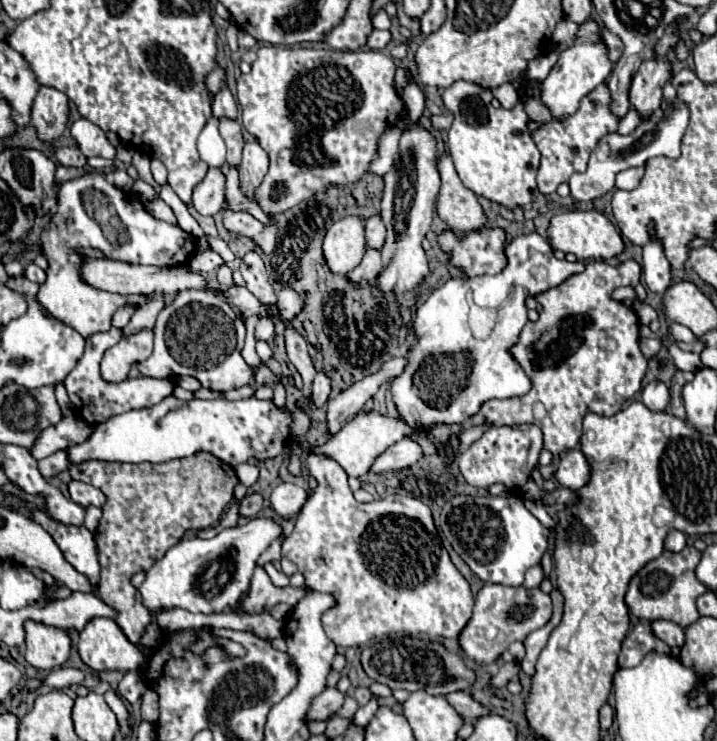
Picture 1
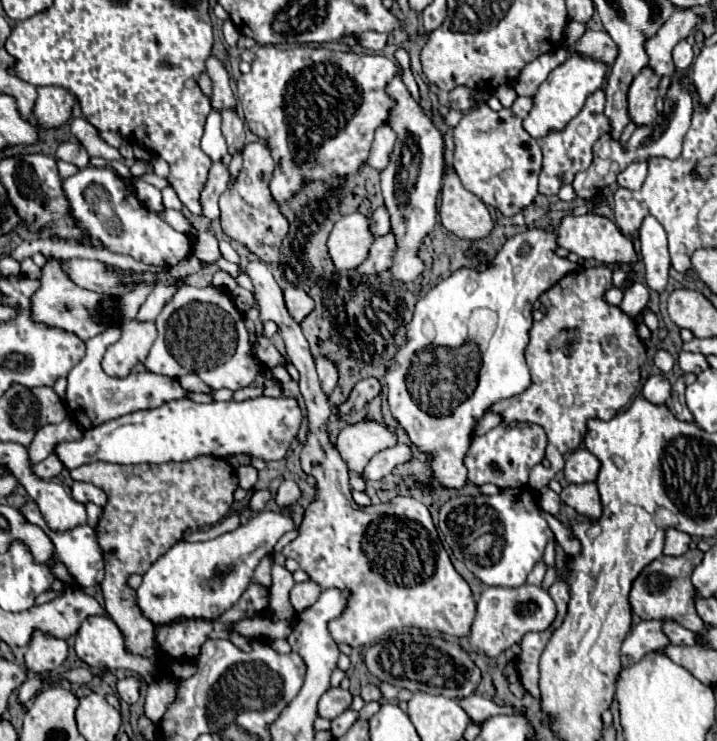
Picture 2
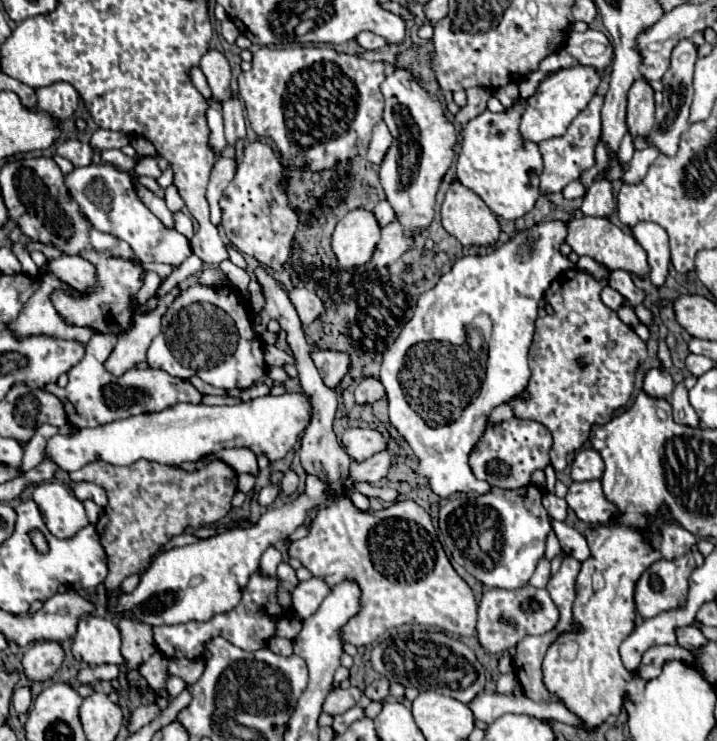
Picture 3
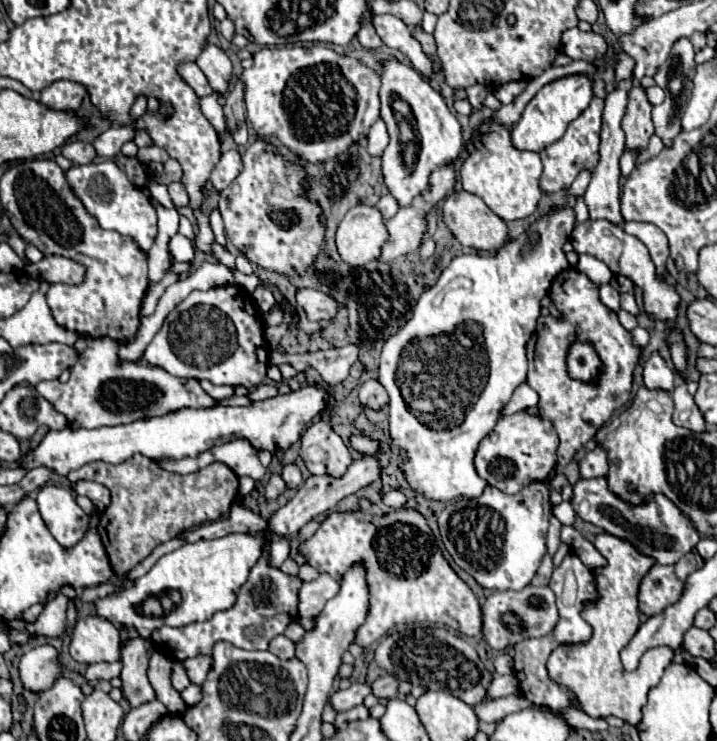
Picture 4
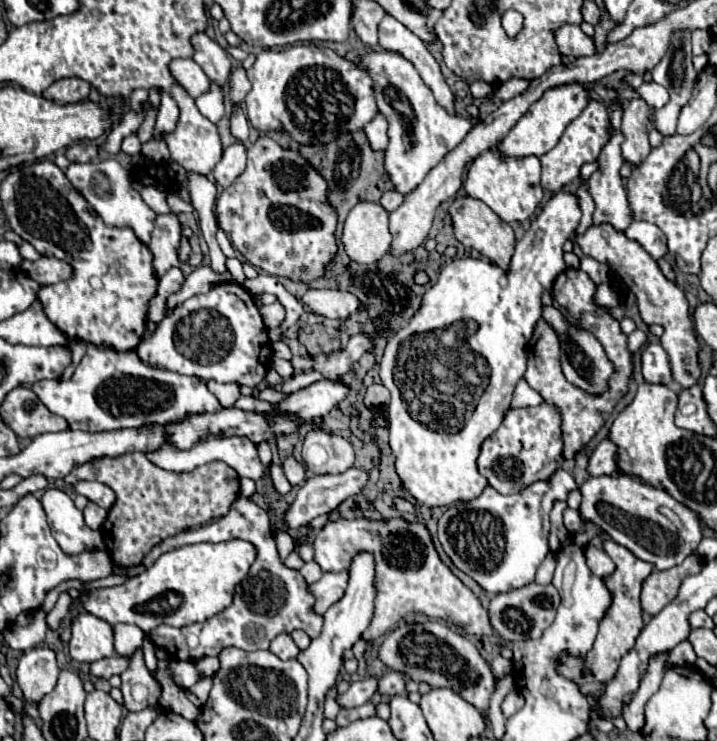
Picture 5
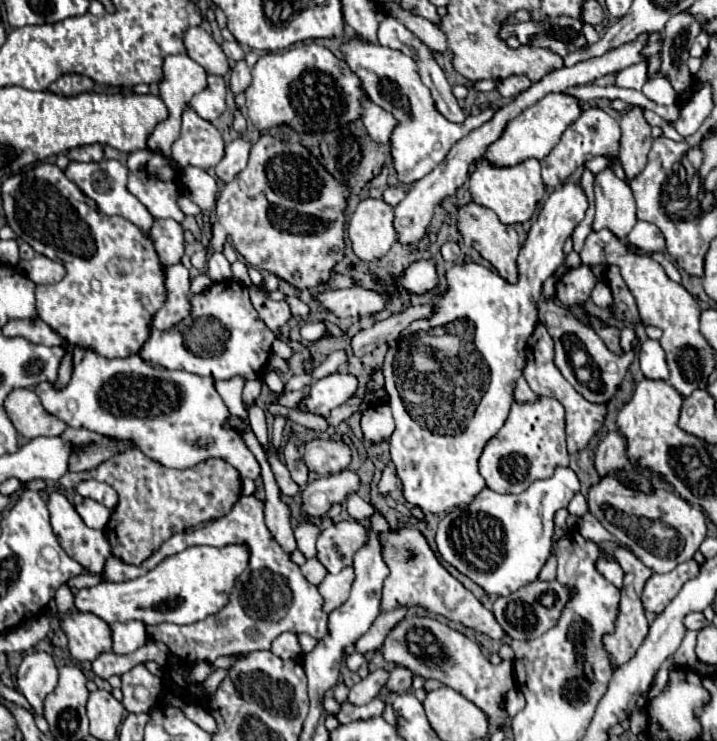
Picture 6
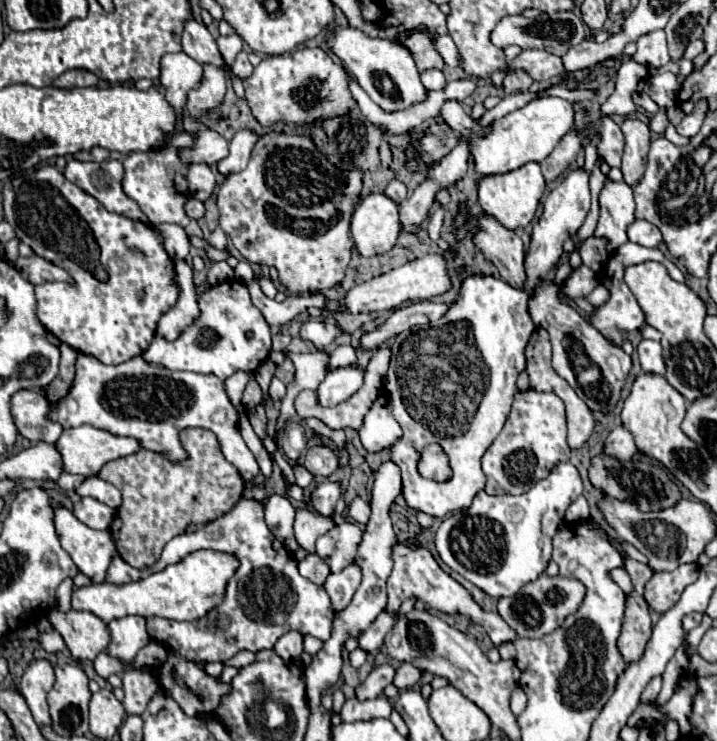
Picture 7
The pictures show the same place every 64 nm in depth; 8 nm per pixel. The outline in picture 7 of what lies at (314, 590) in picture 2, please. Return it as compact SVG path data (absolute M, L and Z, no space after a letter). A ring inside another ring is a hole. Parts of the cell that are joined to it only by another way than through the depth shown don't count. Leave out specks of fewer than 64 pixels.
M350 564L342 572L328 576L328 580L324 582L324 588L334 602L334 610L340 612L350 604L360 582L362 582L362 570L356 564Z

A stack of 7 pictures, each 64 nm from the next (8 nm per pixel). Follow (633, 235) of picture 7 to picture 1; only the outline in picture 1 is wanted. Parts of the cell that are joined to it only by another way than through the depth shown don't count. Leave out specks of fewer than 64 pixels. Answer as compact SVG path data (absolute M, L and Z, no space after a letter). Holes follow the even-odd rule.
M654 224L648 226L648 234L650 234L650 240L648 244L644 244L642 248L642 256L644 256L644 282L646 282L646 288L652 290L652 292L658 292L658 294L664 294L666 288L670 286L670 262L664 254L664 248L662 248L662 240L660 238L654 238L656 234L656 228Z

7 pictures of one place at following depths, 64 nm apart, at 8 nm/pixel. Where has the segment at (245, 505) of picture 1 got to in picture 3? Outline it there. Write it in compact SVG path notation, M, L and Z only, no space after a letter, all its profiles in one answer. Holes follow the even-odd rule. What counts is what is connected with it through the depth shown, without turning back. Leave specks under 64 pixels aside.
M268 484L268 486L264 486L264 488L260 490L258 502L260 502L262 506L270 506L270 504L276 500L278 494L280 494L280 484Z

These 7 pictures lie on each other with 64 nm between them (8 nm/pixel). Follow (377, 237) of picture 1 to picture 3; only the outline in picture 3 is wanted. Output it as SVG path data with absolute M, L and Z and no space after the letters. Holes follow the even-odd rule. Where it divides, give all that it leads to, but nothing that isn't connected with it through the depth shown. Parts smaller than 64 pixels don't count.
M388 200L378 202L378 204L376 204L376 208L374 208L374 214L376 214L376 218L378 218L380 226L386 226L386 224L388 224L388 222L392 222L392 220L394 220L394 216L396 216L396 212L394 212L394 208L390 206L390 202L388 202Z

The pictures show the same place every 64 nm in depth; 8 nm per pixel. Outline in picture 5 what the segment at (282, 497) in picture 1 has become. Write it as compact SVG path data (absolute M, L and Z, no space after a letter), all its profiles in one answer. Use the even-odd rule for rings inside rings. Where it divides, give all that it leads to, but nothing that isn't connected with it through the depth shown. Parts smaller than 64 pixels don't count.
M288 456L288 460L284 462L284 472L292 486L302 486L302 482L306 480L306 470L302 468L302 464L294 460L294 456ZM290 462L292 462L292 468L290 468Z

